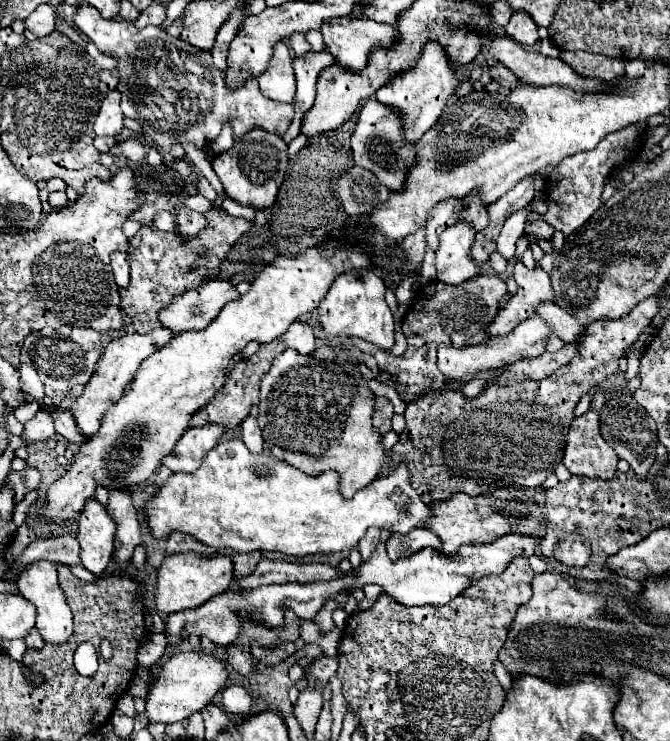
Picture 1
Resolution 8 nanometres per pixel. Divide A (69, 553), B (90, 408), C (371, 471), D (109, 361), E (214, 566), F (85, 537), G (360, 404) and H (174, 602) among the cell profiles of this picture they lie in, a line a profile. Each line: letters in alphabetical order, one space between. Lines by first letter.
A
B D
C G
E H
F

